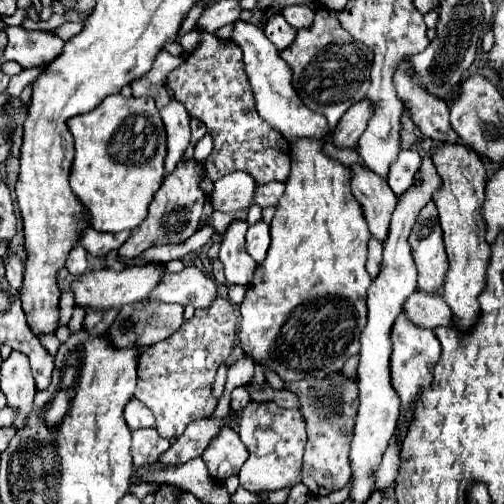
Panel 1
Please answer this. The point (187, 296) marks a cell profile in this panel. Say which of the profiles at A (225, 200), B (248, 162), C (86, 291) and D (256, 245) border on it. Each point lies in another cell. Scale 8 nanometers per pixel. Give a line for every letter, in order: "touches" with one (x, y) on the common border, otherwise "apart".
A: apart
B: apart
C: touches (159, 285)
D: apart

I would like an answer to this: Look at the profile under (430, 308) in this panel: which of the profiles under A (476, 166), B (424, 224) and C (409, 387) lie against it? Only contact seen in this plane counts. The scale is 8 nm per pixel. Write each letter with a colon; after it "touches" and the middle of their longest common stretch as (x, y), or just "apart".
A: touches (448, 304)
B: touches (428, 294)
C: touches (414, 323)

